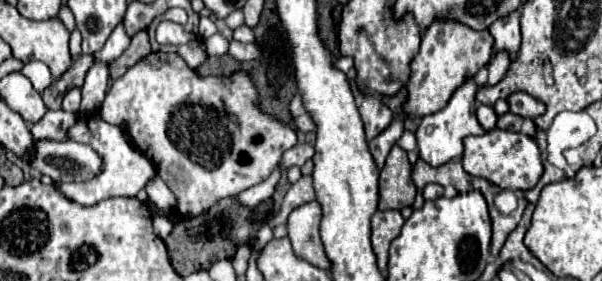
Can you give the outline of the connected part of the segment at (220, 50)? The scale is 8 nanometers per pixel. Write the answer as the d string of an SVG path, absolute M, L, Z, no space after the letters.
M214 34L214 36L206 38L206 40L202 40L202 46L206 48L206 52L208 52L210 56L222 56L222 54L228 52L230 42L228 42L222 34Z

